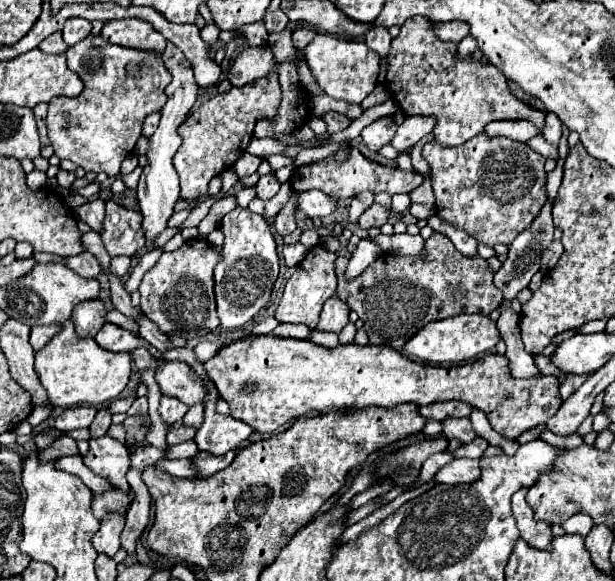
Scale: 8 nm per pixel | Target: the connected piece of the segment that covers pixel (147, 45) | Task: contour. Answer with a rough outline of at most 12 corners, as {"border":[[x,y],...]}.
{"border":[[144,19],[108,21],[108,43],[162,53],[166,39]]}

